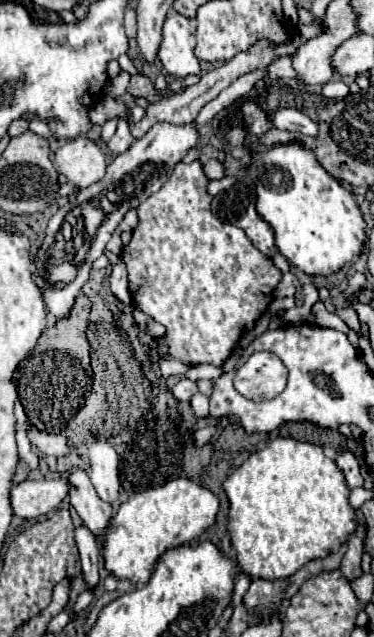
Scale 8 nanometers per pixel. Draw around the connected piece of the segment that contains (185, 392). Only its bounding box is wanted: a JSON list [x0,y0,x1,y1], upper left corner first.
[173,379,197,401]

